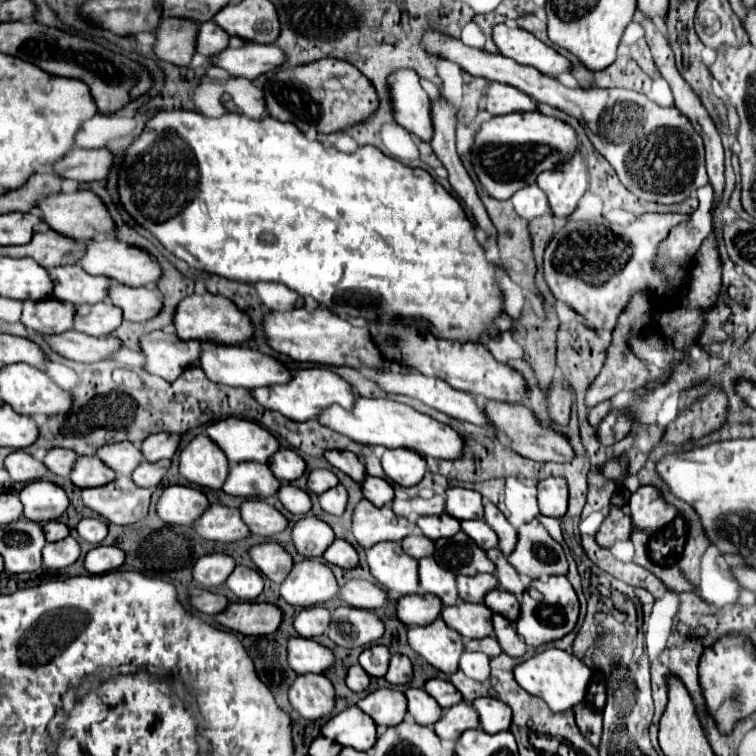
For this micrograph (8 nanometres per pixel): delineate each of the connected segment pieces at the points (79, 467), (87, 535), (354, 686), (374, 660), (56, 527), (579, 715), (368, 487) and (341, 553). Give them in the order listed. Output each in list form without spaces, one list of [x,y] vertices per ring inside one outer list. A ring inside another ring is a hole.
[[[78,456],[70,480],[78,488],[88,488],[88,486],[104,486],[114,478],[114,472],[104,466],[96,456]]]
[[[82,518],[78,522],[76,530],[78,530],[78,534],[80,534],[82,540],[86,540],[86,542],[90,542],[94,546],[98,546],[106,538],[106,534],[108,534],[106,522],[98,520],[98,518]]]
[[[358,664],[348,668],[348,674],[346,674],[346,686],[348,686],[350,690],[362,692],[368,684],[370,684],[370,676],[368,676]]]
[[[372,646],[366,648],[360,654],[360,666],[370,674],[370,676],[384,676],[388,670],[388,662],[390,662],[390,652],[386,646]]]
[[[58,520],[44,522],[42,528],[44,528],[44,534],[46,534],[46,540],[48,540],[48,542],[56,542],[56,540],[62,540],[62,538],[68,536],[66,524],[62,524],[62,522],[58,522]]]
[[[576,704],[572,710],[576,714],[576,724],[578,724],[580,732],[594,746],[598,746],[600,734],[602,734],[602,714],[598,710],[594,710],[592,706],[588,706],[588,704]]]
[[[366,476],[362,480],[362,494],[366,500],[370,500],[372,504],[380,506],[380,504],[390,504],[394,498],[394,490],[392,486],[382,480],[382,478],[374,478],[374,476]]]
[[[334,540],[326,548],[326,552],[322,554],[322,558],[328,564],[336,564],[336,566],[346,568],[346,570],[350,570],[352,566],[358,564],[358,554],[356,554],[356,550],[352,550],[352,544],[348,544],[346,540]],[[352,556],[354,556],[354,562],[352,562]]]

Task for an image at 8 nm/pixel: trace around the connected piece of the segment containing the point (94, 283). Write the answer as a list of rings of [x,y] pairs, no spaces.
[[[56,266],[50,270],[50,278],[54,280],[54,298],[74,306],[104,300],[108,294],[108,284],[112,282],[102,276],[84,274],[78,266]]]

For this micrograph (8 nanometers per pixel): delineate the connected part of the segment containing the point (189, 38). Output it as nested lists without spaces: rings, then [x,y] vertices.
[[[164,18],[156,28],[154,54],[160,60],[166,60],[176,66],[188,66],[194,54],[196,28],[192,20],[184,18]]]

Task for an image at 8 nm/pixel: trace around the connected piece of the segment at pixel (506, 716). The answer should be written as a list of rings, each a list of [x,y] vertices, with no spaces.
[[[476,698],[472,702],[474,710],[478,712],[480,718],[480,728],[488,734],[496,734],[502,730],[508,730],[510,720],[512,720],[512,710],[496,700],[496,698]]]

